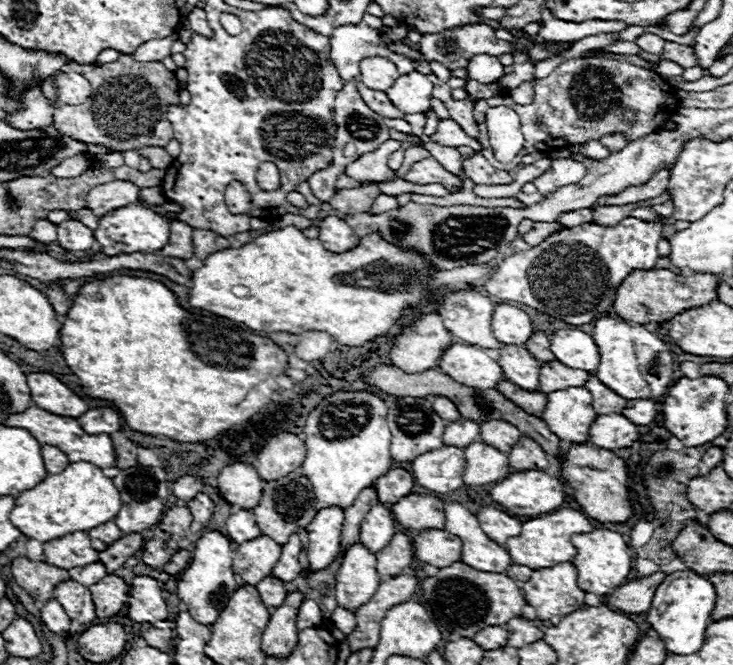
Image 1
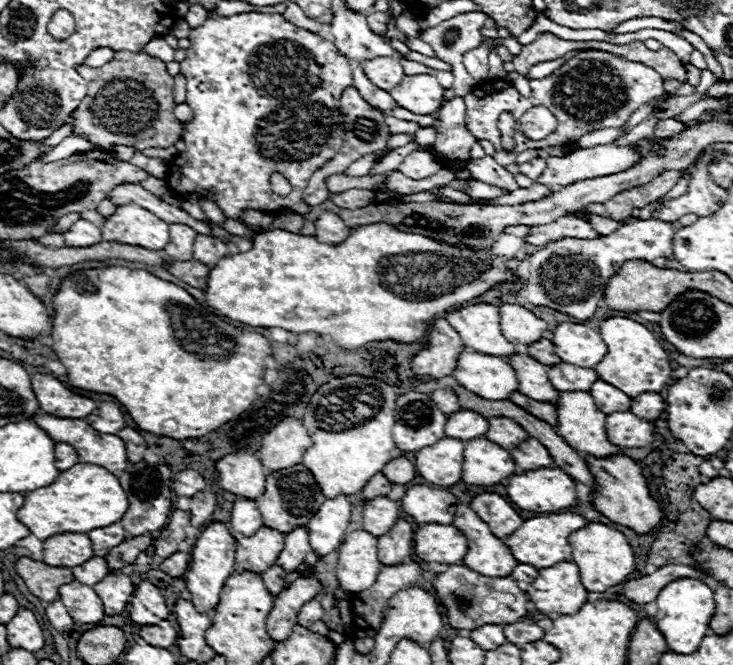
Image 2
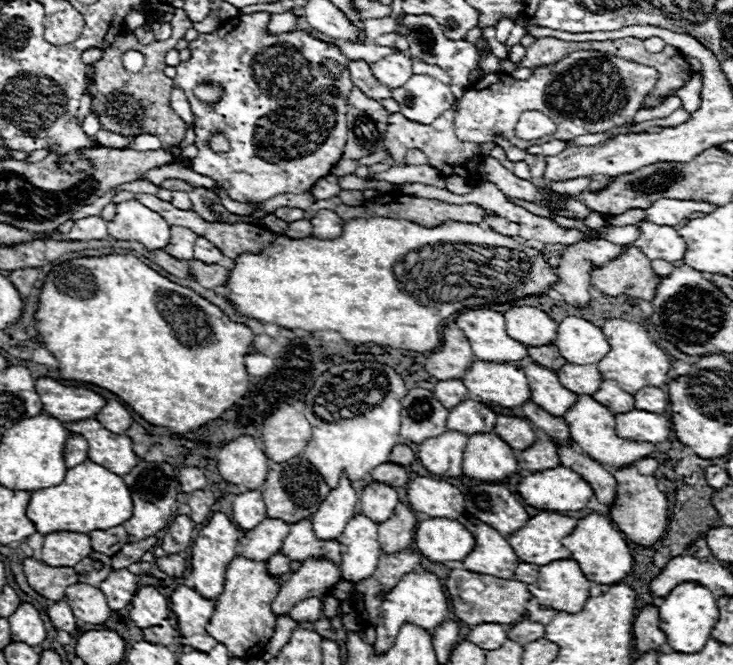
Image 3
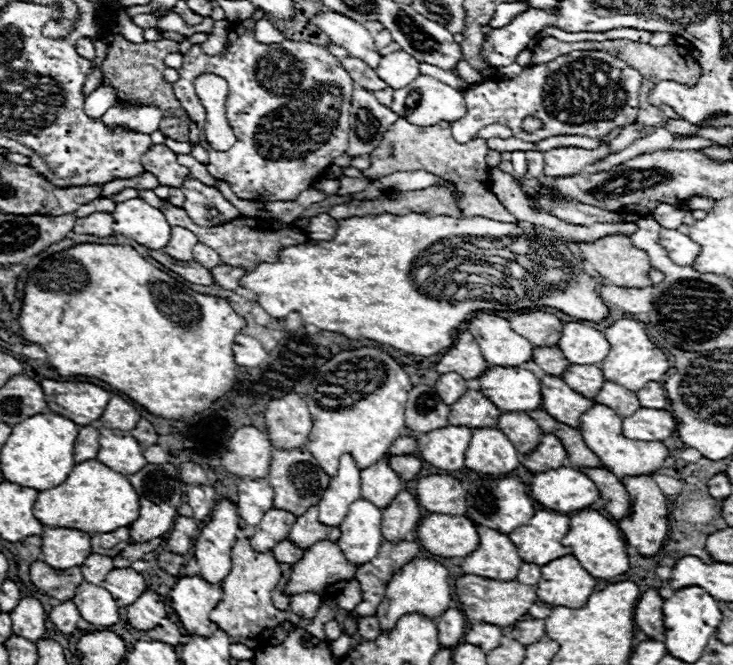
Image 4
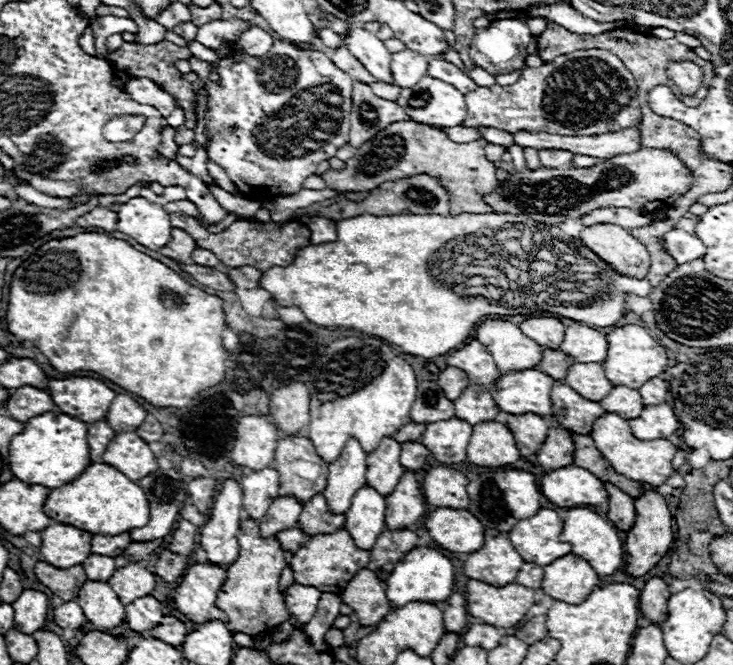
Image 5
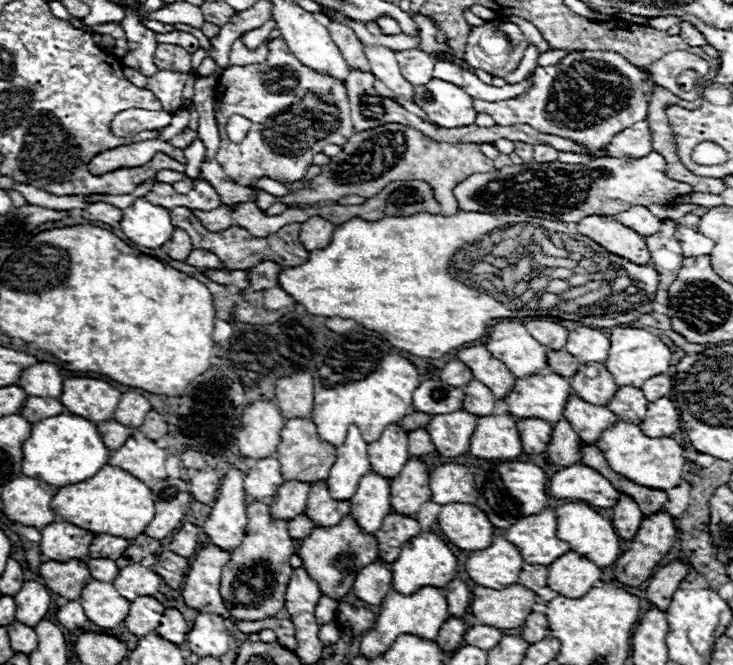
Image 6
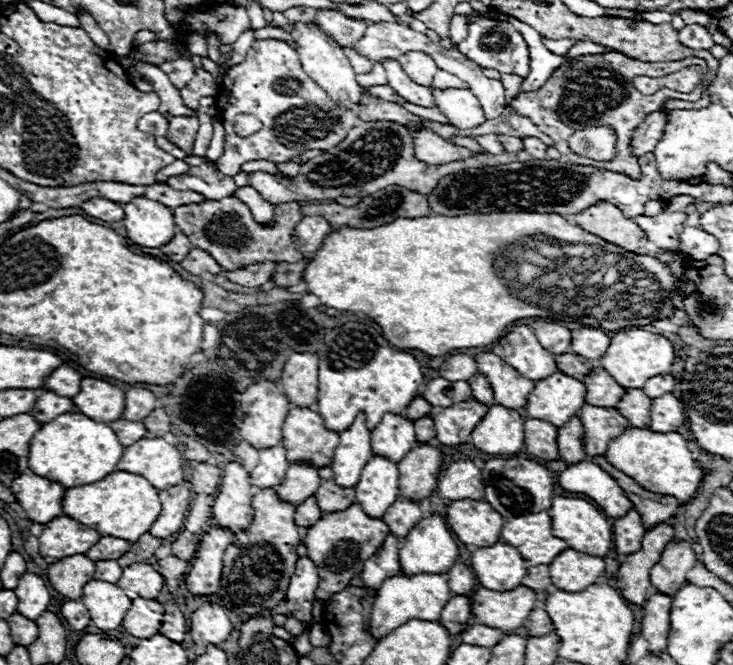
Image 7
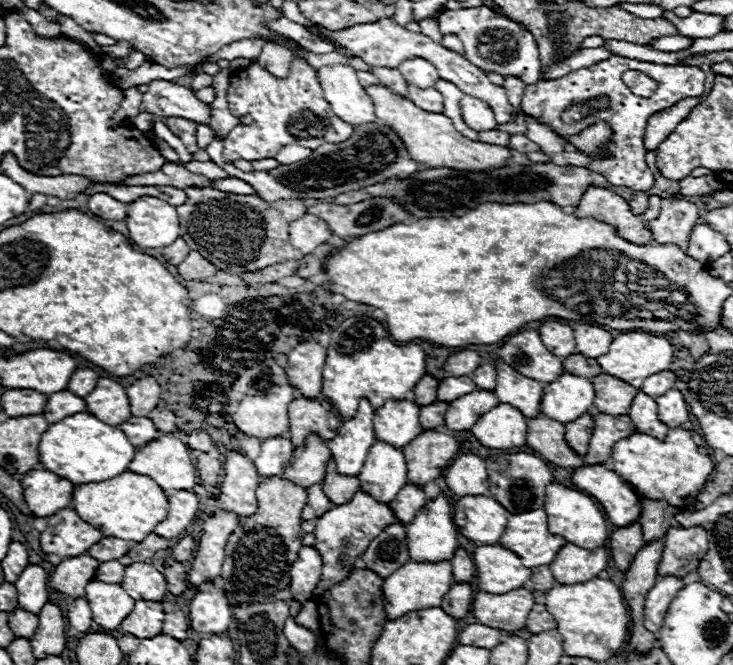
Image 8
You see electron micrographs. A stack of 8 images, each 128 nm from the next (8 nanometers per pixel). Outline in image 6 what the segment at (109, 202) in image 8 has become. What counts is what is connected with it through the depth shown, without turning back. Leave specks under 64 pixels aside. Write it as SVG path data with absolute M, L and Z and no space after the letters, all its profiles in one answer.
M94 202L94 204L88 204L82 210L82 218L98 220L98 222L104 222L104 224L110 224L110 226L118 226L120 220L122 220L122 210L106 204L106 202Z

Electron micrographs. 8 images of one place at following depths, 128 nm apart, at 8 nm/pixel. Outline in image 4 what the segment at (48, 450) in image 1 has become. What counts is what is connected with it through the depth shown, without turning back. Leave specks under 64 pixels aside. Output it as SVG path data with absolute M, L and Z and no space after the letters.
M88 424L88 426L82 426L80 428L80 434L76 438L76 460L78 462L96 458L96 452L100 448L98 438L100 438L100 432L98 432L96 426Z

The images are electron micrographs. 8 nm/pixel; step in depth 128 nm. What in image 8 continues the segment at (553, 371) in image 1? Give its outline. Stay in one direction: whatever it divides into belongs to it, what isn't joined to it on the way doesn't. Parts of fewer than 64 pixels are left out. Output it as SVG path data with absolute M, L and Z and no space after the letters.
M608 374L592 378L592 384L596 390L594 406L598 408L598 412L606 412L612 416L628 414L638 388L632 388L630 384L624 384L624 380L616 380L614 376Z

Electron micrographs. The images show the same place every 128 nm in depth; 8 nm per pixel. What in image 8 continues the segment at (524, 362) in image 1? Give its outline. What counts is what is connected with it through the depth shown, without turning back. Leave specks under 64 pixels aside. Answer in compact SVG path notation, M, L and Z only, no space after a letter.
M596 414L594 416L594 434L590 440L590 448L586 454L586 464L604 464L612 458L612 448L618 440L632 436L638 428L634 426L630 416L610 416Z

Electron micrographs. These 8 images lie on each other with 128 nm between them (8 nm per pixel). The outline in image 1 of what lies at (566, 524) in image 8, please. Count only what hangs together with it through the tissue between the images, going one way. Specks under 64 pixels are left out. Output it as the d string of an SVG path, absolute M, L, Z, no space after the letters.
M596 528L594 532L572 536L572 544L578 550L576 560L572 560L572 564L578 570L578 586L584 592L592 592L592 594L600 596L626 582L626 576L632 570L632 556L630 556L630 548L620 532L614 532L608 528Z

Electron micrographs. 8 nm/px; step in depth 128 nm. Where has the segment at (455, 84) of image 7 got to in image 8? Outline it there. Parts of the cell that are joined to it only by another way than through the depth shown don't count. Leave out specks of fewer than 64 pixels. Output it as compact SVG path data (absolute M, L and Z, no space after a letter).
M438 80L434 86L442 96L444 96L444 114L452 118L456 128L462 128L462 112L460 112L460 98L462 92L454 84L448 84L448 80Z

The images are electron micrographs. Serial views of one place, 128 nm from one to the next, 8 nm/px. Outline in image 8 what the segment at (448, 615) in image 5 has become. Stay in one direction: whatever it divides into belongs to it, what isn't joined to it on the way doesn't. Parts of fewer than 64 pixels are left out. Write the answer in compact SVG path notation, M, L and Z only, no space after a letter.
M462 546L456 548L456 554L452 558L452 572L456 582L470 582L474 576L474 562Z

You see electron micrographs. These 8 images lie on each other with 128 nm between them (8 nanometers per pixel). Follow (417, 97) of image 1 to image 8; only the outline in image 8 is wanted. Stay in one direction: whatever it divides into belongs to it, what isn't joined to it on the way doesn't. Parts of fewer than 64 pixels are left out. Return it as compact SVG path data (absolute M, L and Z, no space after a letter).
M464 96L460 106L462 106L462 118L472 130L482 132L482 130L494 130L498 126L492 108L486 102L474 96Z

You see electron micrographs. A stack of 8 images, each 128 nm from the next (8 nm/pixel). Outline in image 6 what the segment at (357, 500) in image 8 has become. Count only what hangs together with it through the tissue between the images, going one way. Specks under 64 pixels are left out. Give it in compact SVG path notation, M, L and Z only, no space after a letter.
M344 516L336 526L316 526L302 542L302 548L298 550L300 558L302 558L302 566L308 568L308 572L312 572L312 578L318 582L320 586L320 592L322 596L328 596L328 598L334 598L334 600L340 600L344 598L354 580L356 580L356 574L368 564L368 562L374 562L380 554L378 550L378 542L376 542L376 536L374 534L368 534L364 532L356 520L352 520L352 516Z

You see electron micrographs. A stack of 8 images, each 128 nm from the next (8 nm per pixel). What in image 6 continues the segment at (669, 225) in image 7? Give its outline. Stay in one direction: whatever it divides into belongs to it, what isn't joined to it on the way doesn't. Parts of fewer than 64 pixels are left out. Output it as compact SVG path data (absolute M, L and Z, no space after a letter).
M630 208L628 212L618 214L616 220L620 220L622 224L628 224L628 228L636 228L636 232L640 232L642 236L656 234L664 224L664 220L650 214L646 208Z

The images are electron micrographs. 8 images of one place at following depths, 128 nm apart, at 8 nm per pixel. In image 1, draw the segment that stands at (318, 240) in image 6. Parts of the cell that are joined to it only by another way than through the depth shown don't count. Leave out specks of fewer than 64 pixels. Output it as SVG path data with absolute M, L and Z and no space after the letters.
M326 216L318 224L320 228L320 242L326 250L332 252L344 252L348 248L354 248L358 244L358 236L352 232L352 228L338 216Z

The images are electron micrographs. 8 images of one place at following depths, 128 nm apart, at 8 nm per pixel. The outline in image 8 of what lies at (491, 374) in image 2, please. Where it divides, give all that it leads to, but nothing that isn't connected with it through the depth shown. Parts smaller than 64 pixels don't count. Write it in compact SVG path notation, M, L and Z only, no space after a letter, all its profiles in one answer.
M564 372L558 380L544 388L540 412L542 416L552 416L552 420L566 424L576 420L580 414L590 412L594 398L594 384L588 378Z

